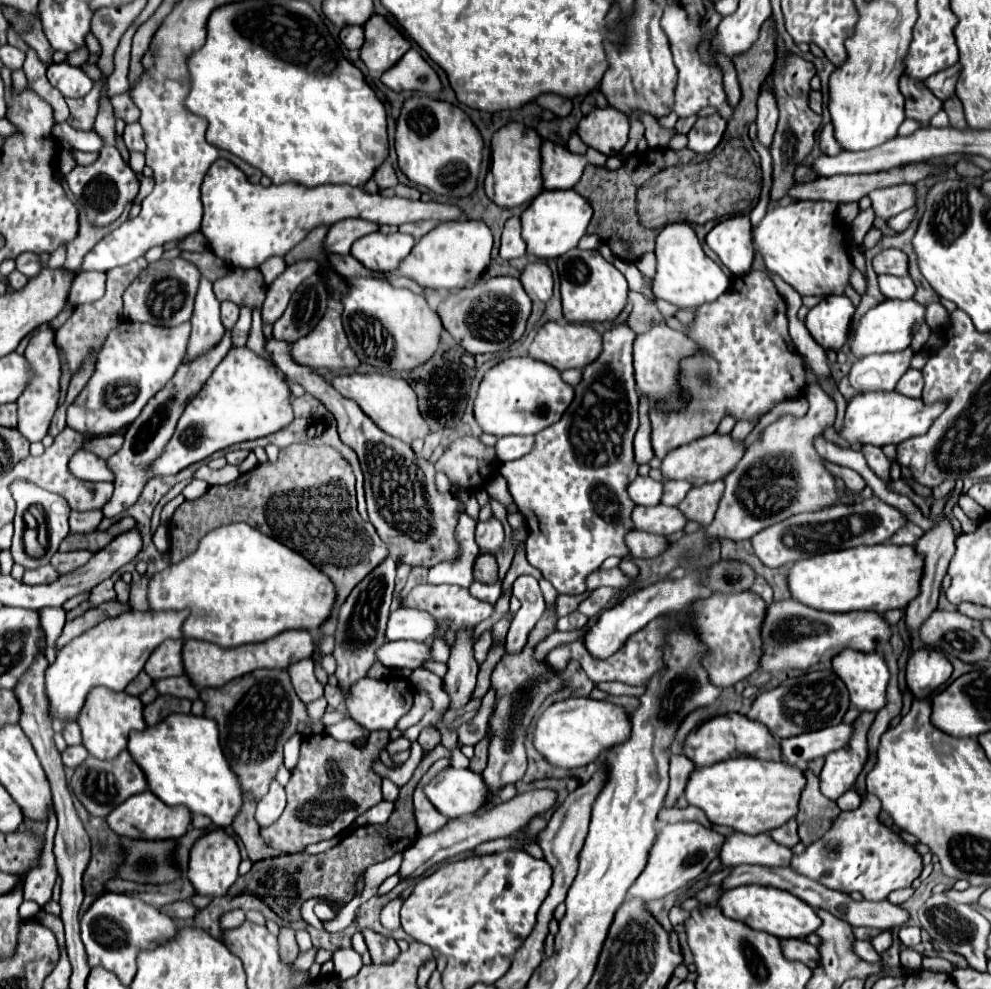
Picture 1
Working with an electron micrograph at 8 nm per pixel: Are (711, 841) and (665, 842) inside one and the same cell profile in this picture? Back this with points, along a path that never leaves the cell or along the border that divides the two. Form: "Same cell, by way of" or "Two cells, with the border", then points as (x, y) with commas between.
Same cell, by way of (686, 842)

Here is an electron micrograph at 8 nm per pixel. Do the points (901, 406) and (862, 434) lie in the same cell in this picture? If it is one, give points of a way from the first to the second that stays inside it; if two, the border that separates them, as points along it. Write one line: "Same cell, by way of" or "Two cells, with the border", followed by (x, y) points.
Same cell, by way of (882, 420)

